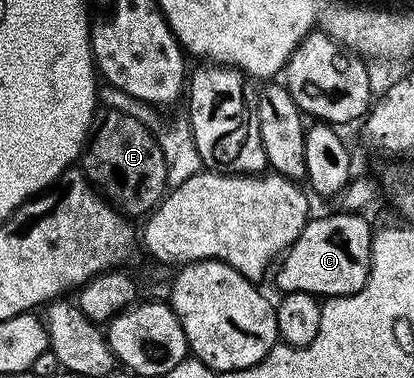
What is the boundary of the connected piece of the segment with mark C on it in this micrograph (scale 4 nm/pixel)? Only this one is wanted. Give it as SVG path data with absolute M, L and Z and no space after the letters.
M345 209L339 212L339 215L322 215L319 219L314 217L307 221L300 237L296 237L294 244L281 256L273 272L279 292L299 291L335 299L338 295L356 293L368 281L370 246L374 240L372 226L365 214Z

